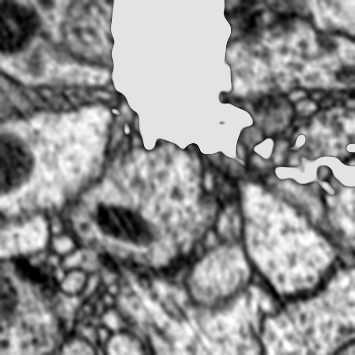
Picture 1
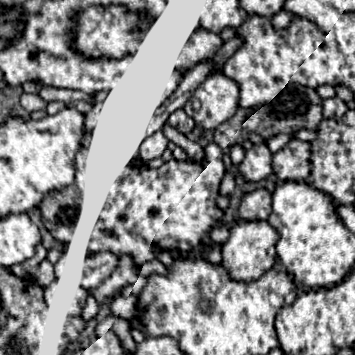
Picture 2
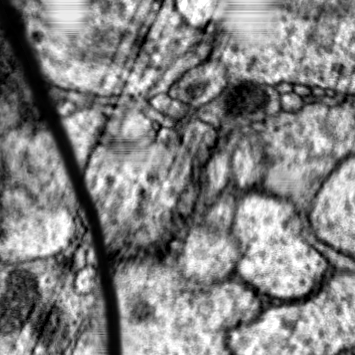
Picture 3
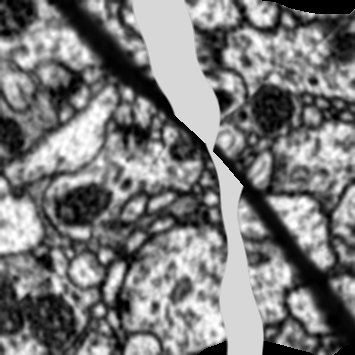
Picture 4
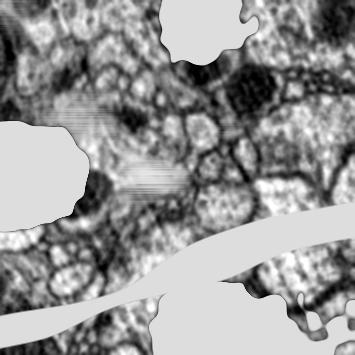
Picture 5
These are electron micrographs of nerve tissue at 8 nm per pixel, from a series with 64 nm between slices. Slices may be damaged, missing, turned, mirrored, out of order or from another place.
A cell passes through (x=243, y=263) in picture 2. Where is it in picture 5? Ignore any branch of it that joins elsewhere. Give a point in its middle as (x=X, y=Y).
(x=221, y=207)

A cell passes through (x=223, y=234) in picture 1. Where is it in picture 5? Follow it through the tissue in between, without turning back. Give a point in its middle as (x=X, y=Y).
(x=232, y=175)

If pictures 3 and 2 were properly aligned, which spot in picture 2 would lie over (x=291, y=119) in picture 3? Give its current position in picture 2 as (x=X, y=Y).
(x=331, y=127)

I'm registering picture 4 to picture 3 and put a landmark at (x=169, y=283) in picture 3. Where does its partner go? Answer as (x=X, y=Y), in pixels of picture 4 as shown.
(x=210, y=253)

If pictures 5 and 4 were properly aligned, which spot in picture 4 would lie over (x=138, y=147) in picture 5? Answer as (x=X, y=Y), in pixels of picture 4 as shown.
(x=142, y=158)

